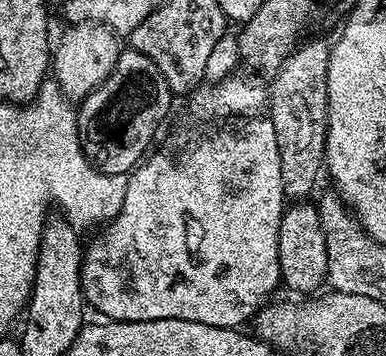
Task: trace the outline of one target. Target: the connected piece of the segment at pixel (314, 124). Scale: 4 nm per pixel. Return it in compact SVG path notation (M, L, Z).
M310 39L296 46L269 83L269 118L281 153L281 185L291 201L310 200L324 186L327 170L327 78L332 44Z

